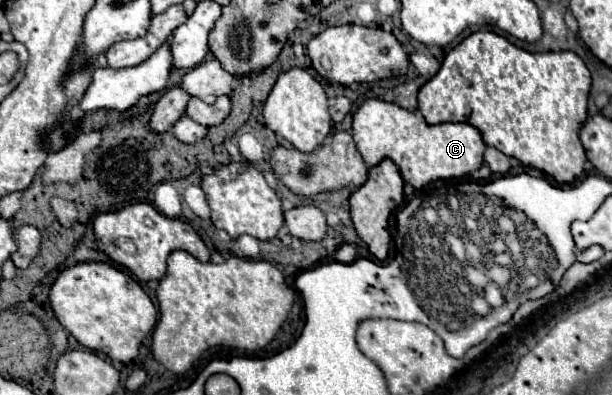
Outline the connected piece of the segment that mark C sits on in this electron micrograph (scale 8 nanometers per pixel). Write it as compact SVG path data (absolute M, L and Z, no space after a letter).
M367 99L353 115L353 139L363 161L373 167L383 159L391 159L405 183L421 189L437 179L465 177L483 165L485 141L481 133L469 123L441 123L427 125L421 115L415 115L395 103L381 99Z

